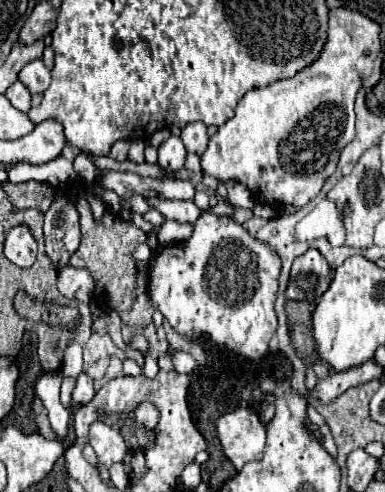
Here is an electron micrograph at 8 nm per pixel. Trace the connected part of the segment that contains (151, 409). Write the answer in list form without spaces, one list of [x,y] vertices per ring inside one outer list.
[[[143,402],[143,404],[139,404],[139,408],[135,410],[135,420],[137,420],[141,426],[145,426],[147,430],[153,430],[155,424],[157,424],[157,420],[159,420],[159,412],[157,412],[157,408],[155,408],[151,402]]]

